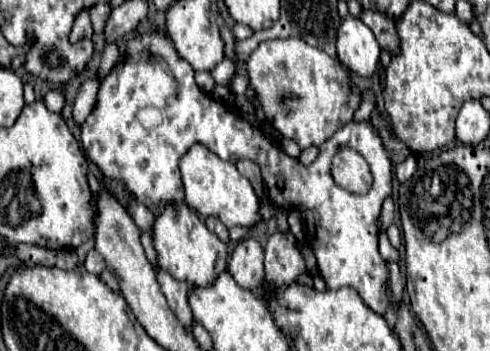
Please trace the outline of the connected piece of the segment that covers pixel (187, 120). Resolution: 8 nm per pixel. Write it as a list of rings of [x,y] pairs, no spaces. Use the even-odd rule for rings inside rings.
[[[152,31],[132,37],[126,43],[126,63],[114,67],[100,83],[96,107],[82,125],[84,151],[106,177],[126,183],[136,199],[154,211],[158,201],[184,203],[178,161],[194,143],[204,143],[224,161],[254,161],[262,171],[270,201],[280,209],[302,211],[306,233],[312,233],[312,251],[326,287],[352,287],[374,313],[384,315],[390,307],[390,271],[378,253],[378,217],[384,199],[392,195],[392,161],[378,129],[370,121],[346,123],[320,145],[316,161],[302,165],[222,101],[216,101],[210,93],[202,93],[192,77],[190,65],[176,55],[174,43],[166,33]],[[344,143],[350,143],[370,167],[373,182],[366,195],[340,189],[330,175],[332,155]]]

